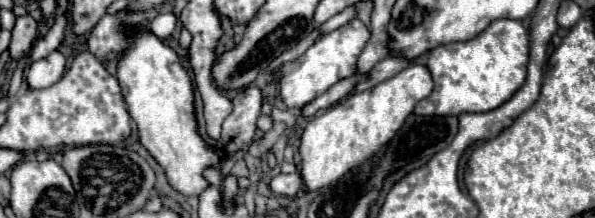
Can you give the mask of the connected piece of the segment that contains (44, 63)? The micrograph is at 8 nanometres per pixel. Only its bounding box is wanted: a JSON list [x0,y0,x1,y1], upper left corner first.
[26,51,66,89]

